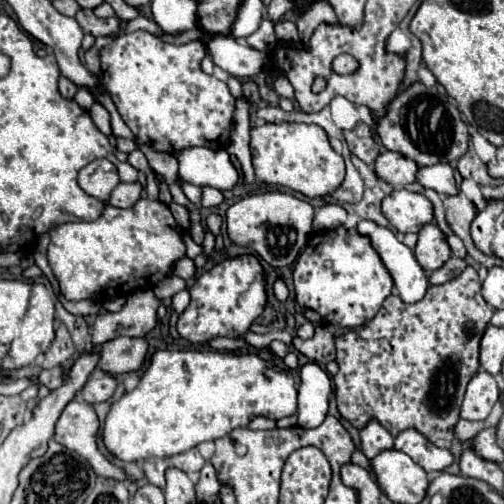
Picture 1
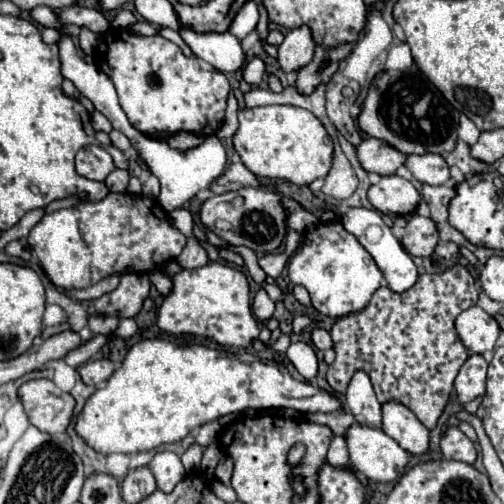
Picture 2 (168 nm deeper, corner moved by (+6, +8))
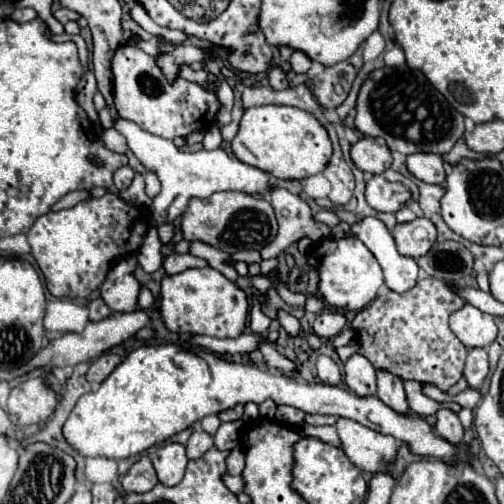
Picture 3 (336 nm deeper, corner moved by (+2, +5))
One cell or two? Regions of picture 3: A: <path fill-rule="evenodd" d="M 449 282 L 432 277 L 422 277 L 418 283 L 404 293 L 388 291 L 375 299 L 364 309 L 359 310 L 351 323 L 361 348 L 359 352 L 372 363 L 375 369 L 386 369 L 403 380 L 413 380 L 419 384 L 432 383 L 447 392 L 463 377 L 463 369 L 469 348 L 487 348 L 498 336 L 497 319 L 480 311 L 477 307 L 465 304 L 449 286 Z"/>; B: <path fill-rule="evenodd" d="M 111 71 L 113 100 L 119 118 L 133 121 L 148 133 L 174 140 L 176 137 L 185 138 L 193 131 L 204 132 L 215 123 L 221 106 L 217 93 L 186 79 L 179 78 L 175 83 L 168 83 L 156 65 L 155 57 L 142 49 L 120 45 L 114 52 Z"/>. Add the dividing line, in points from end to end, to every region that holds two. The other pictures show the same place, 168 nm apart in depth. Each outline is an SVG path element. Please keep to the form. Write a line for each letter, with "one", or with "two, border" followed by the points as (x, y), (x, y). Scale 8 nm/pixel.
A: two, border (465, 304), (448, 318), (448, 326), (451, 332), (467, 349)
B: one

